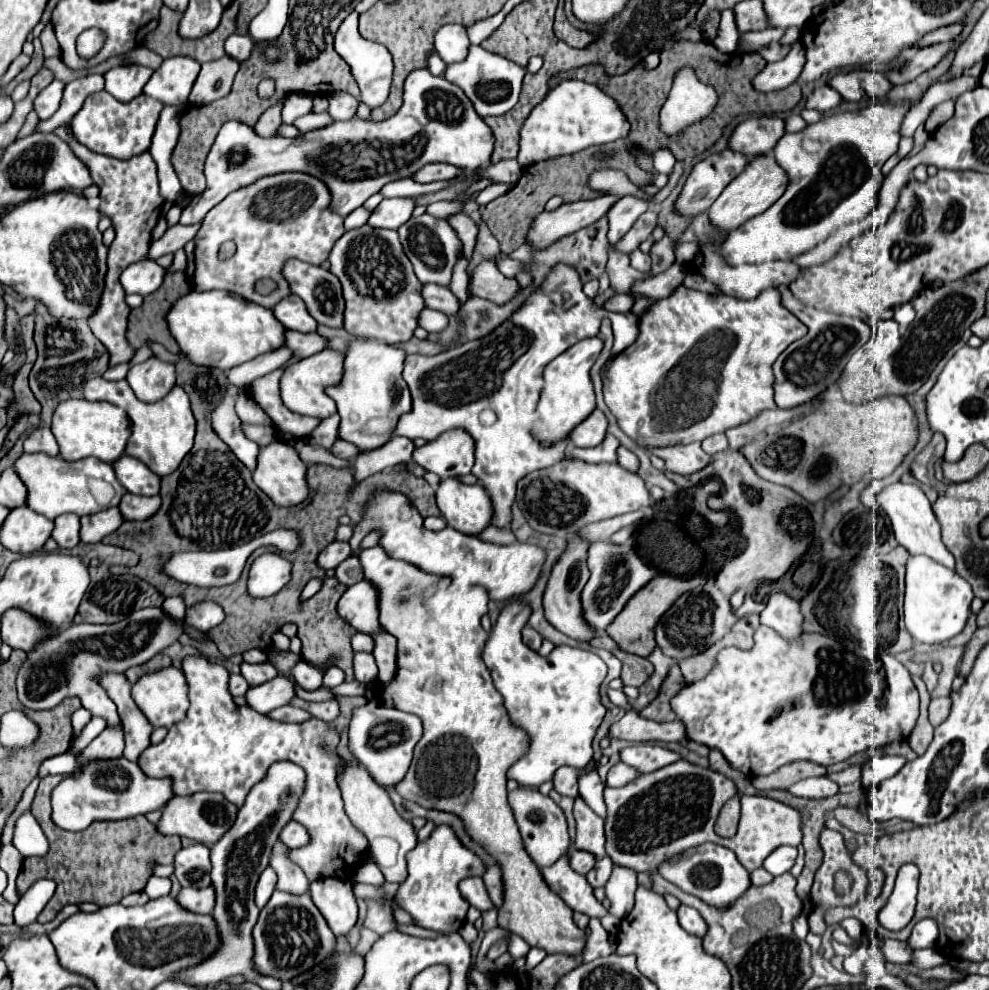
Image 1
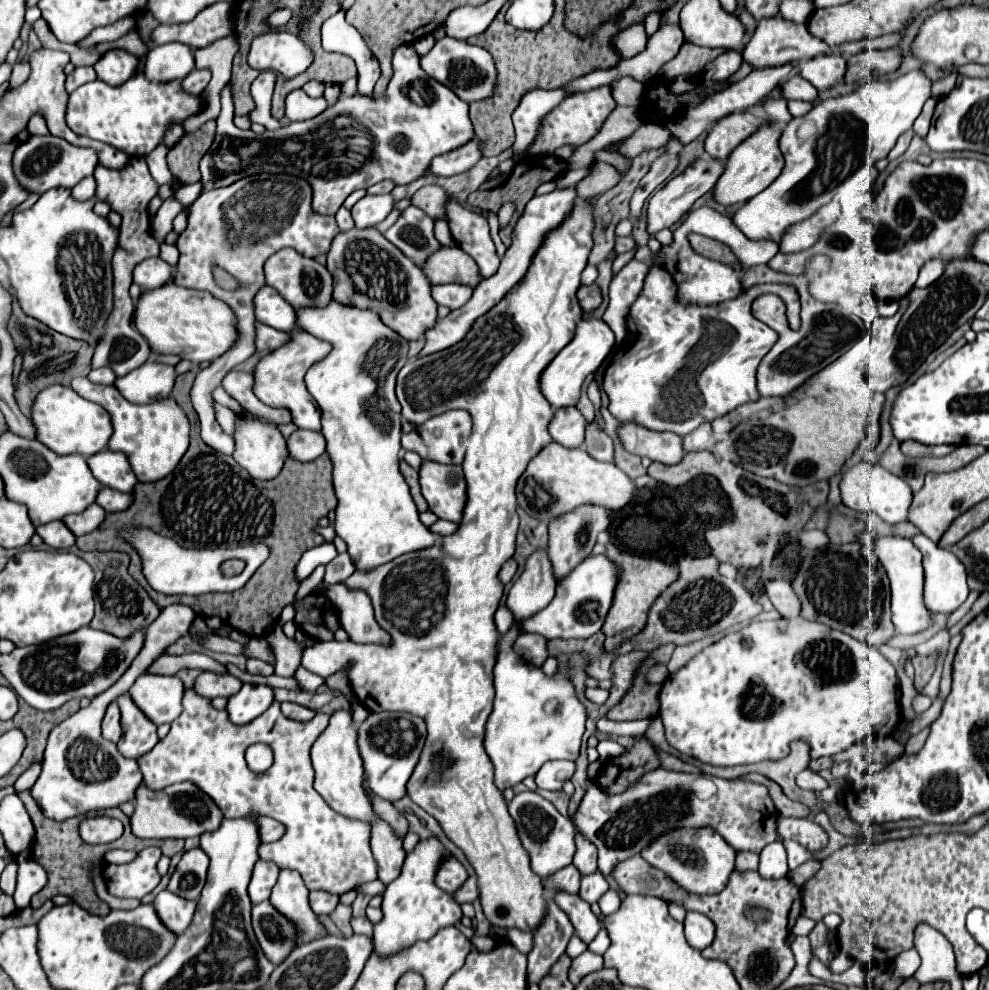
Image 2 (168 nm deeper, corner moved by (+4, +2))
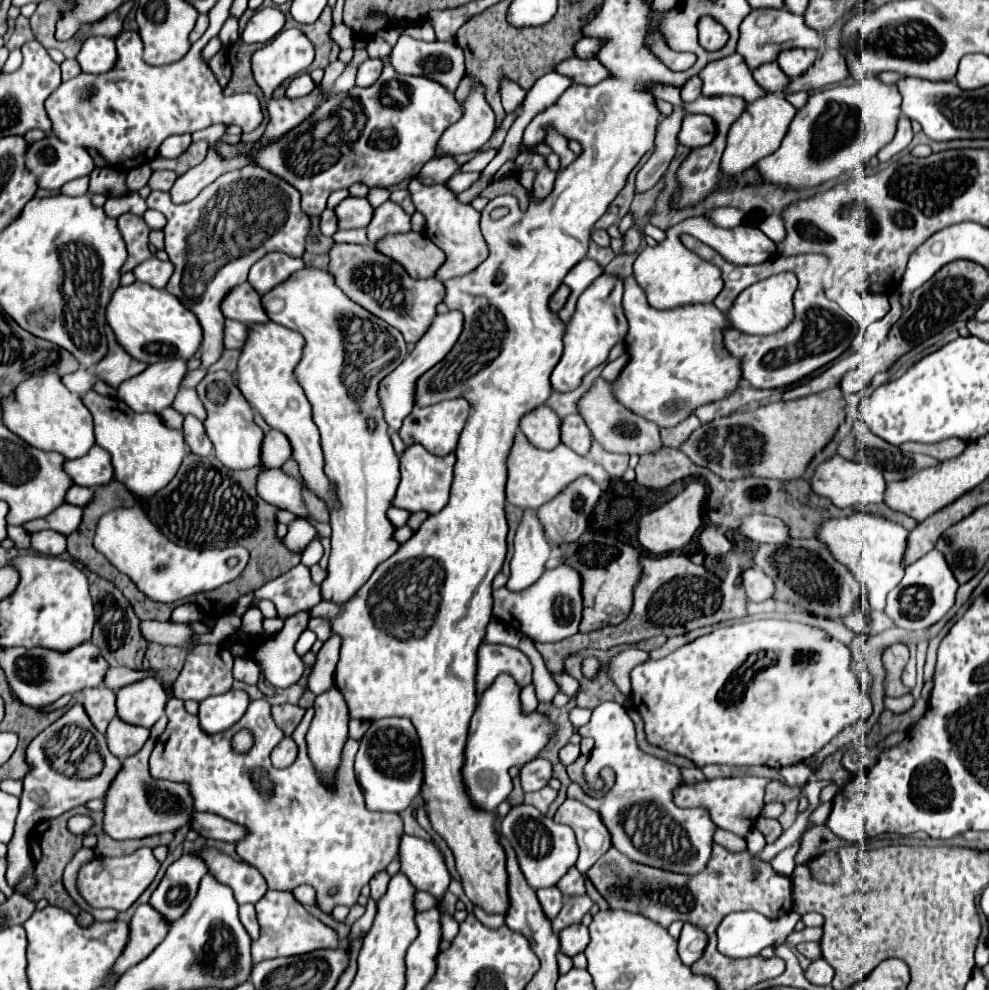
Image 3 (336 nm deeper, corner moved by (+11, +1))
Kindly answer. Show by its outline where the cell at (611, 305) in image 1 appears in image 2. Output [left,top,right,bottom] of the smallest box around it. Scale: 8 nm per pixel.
[577,284,601,314]

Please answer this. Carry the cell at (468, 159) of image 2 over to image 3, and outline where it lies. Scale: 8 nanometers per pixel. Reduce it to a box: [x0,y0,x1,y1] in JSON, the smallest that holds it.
[436,85,494,157]

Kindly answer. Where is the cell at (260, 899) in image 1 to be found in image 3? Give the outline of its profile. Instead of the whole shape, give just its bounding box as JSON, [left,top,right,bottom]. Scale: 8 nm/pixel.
[200,849,268,903]

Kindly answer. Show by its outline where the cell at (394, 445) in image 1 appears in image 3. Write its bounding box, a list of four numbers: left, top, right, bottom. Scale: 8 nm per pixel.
[301,535,324,567]

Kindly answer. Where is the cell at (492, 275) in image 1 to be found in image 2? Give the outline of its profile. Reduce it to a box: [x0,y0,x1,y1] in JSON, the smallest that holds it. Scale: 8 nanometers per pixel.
[423,246,481,286]

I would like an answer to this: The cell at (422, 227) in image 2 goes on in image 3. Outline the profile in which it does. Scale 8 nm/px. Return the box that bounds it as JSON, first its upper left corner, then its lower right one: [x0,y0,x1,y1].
[368,201,410,245]

